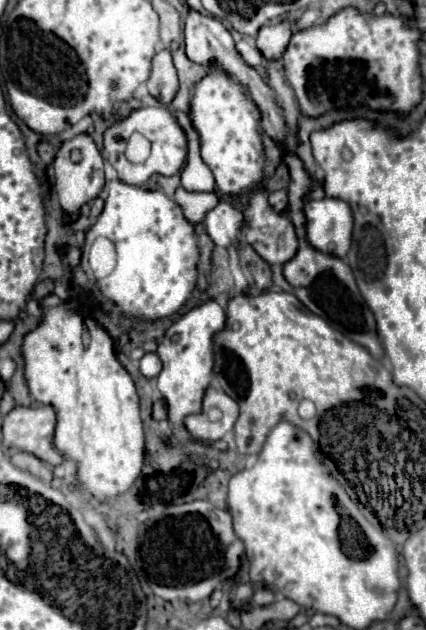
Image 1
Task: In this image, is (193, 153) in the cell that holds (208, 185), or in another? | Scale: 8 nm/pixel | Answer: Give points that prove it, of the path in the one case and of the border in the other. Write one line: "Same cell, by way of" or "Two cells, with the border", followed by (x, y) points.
Same cell, by way of (198, 169)

